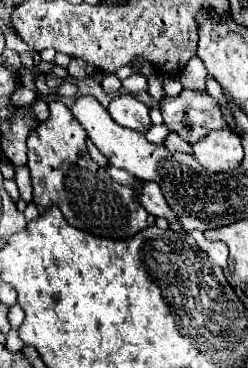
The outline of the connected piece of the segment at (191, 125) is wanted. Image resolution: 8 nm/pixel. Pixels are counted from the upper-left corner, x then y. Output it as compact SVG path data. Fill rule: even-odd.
M183 90L175 98L163 98L159 106L165 124L191 144L207 136L211 130L227 126L219 104L205 92Z

